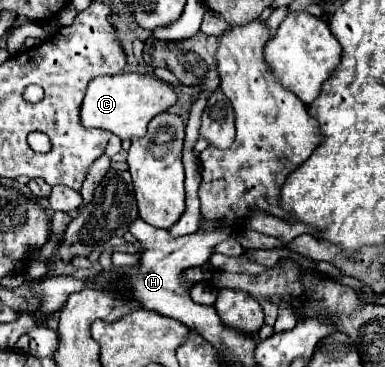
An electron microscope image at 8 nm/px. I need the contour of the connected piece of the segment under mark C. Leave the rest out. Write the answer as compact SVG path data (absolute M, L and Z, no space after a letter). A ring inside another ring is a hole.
M115 74L101 76L89 82L83 104L81 104L81 124L87 128L103 128L117 134L121 140L139 138L147 132L147 124L153 116L169 110L177 102L177 94L171 84L161 82L147 74Z

